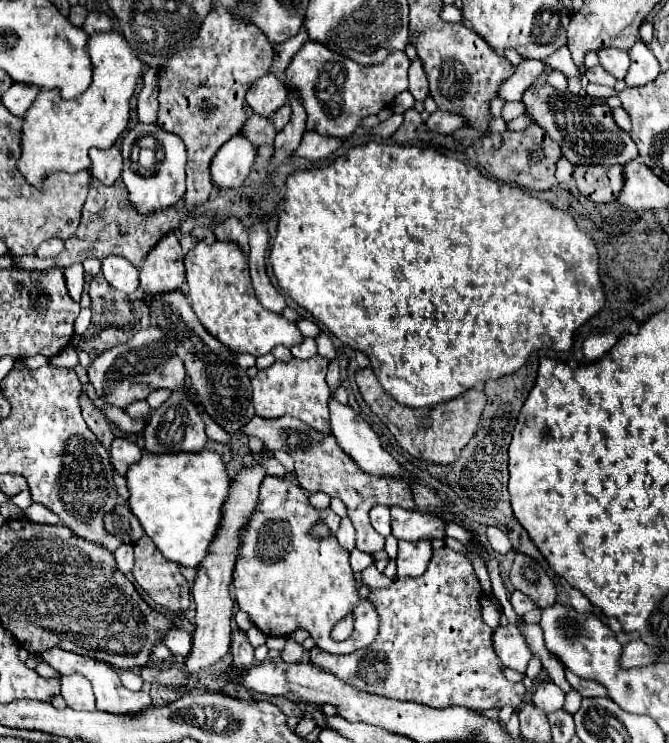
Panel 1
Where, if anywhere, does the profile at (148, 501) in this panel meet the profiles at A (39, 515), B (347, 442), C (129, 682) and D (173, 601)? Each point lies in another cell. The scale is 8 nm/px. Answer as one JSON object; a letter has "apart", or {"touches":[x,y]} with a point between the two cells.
{"A":"apart","B":"apart","C":"apart","D":{"touches":[160,551]}}

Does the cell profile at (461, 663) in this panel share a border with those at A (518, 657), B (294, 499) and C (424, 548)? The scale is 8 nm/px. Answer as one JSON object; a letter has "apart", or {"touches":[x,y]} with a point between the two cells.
{"A":{"touches":[494,650]},"B":{"touches":[357,648]},"C":{"touches":[421,574]}}

